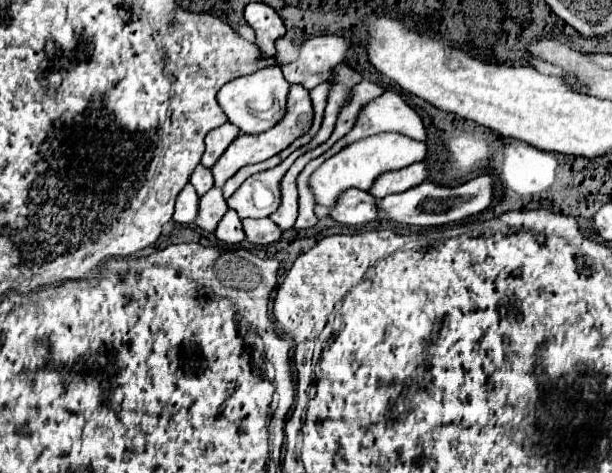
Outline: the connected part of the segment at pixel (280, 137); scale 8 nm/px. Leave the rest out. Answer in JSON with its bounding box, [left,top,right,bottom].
[212,84,314,186]

